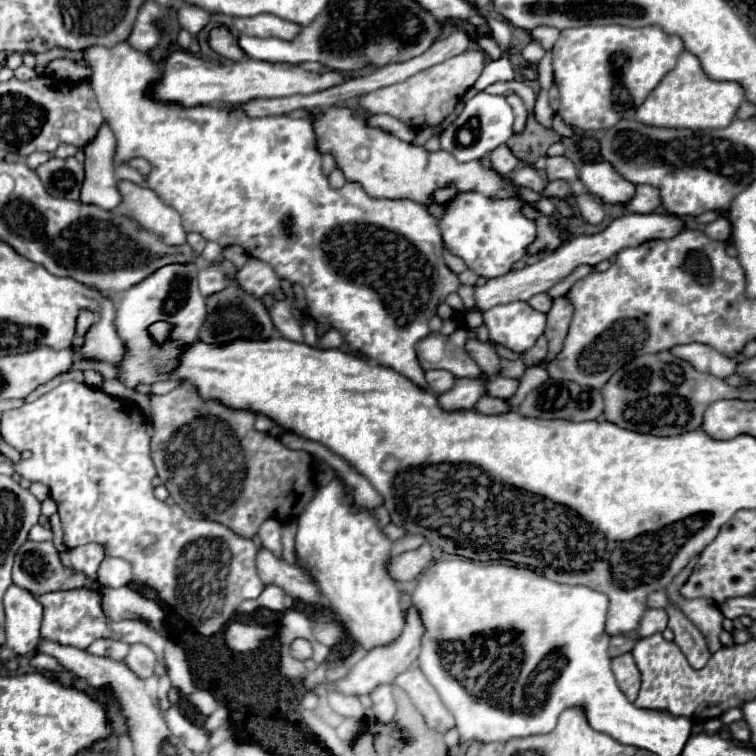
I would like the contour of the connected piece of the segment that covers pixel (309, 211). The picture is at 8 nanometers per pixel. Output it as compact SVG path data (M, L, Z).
M126 41L118 43L112 49L90 47L90 49L84 51L84 61L92 69L90 81L92 81L92 89L96 93L100 111L104 115L104 121L106 121L106 125L110 125L110 129L112 129L112 133L116 137L116 151L114 151L114 163L116 165L126 163L126 161L130 161L134 157L144 157L152 165L152 171L148 175L150 177L148 183L154 183L154 193L158 193L158 197L166 205L174 207L180 213L182 227L186 231L196 231L196 233L204 235L208 241L216 241L222 247L228 247L228 245L236 243L236 245L244 247L250 257L266 261L280 279L286 279L290 283L298 283L298 285L304 287L306 303L308 303L308 309L310 309L312 317L316 321L326 321L330 327L338 329L342 333L346 345L350 347L350 351L360 353L360 355L368 357L370 361L376 361L382 367L394 369L396 373L402 373L404 377L410 377L410 381L414 381L416 385L422 385L422 389L428 387L426 379L424 379L424 371L422 371L422 367L418 363L414 347L416 347L416 343L420 339L424 339L430 333L428 321L434 317L436 307L440 303L444 303L448 293L458 289L460 281L458 281L458 277L452 271L444 269L444 263L442 263L444 243L442 243L436 219L424 209L424 205L420 205L416 201L410 201L410 199L376 199L376 197L370 197L362 189L362 185L350 183L350 181L344 187L340 187L340 189L332 189L328 179L326 179L326 175L322 173L322 167L320 167L320 151L318 151L318 145L316 145L312 123L306 121L306 119L292 119L288 115L254 119L254 117L248 117L244 113L242 105L232 105L232 107L230 105L222 105L222 107L208 105L208 107L184 109L184 107L178 107L178 105L158 103L154 99L146 97L148 85L158 79L160 71L158 71L158 67L152 63L152 59L146 53L134 51Z

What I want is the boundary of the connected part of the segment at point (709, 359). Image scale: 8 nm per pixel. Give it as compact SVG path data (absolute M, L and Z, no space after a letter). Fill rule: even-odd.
M690 343L690 345L674 345L672 349L668 349L672 355L676 355L678 359L688 361L690 365L694 365L694 369L702 371L702 373L710 373L714 377L728 377L736 371L738 363L732 361L730 357L718 353L716 349L702 345L702 343Z

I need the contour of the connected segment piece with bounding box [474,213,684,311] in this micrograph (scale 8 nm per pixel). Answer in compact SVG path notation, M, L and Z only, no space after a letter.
M626 213L618 219L612 221L610 227L606 227L604 231L596 233L596 235L580 235L580 237L574 237L568 245L556 249L554 253L550 253L548 257L544 257L542 261L534 263L534 265L526 265L522 269L516 269L516 271L510 271L502 277L494 277L494 279L488 279L484 285L476 285L474 287L474 301L476 301L476 307L480 311L488 311L490 307L494 305L500 305L500 303L510 303L510 301L528 301L532 295L538 295L538 293L544 293L548 291L550 287L554 287L560 279L568 277L578 265L582 263L588 263L588 265L596 265L604 259L610 259L614 257L620 249L624 247L636 247L644 241L650 241L650 239L668 239L668 237L674 237L678 231L684 229L684 223L674 217L674 215L656 215L656 213L648 213L648 215L638 215L638 213Z

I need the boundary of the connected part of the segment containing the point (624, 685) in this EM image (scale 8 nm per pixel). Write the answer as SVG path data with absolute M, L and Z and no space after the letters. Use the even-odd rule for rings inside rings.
M624 653L620 657L614 657L612 659L612 671L614 671L614 677L616 677L622 693L630 701L636 701L638 689L640 689L640 673L638 673L638 667L634 665L632 653Z

